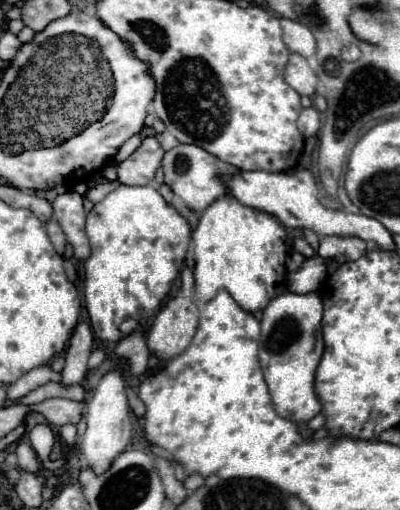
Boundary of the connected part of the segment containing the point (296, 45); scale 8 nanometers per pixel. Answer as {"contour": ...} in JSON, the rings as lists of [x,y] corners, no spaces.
{"contour":[[[280,19],[280,27],[282,27],[282,39],[292,53],[302,55],[302,57],[314,55],[316,41],[314,41],[312,31],[306,25],[296,23],[292,19]]]}

